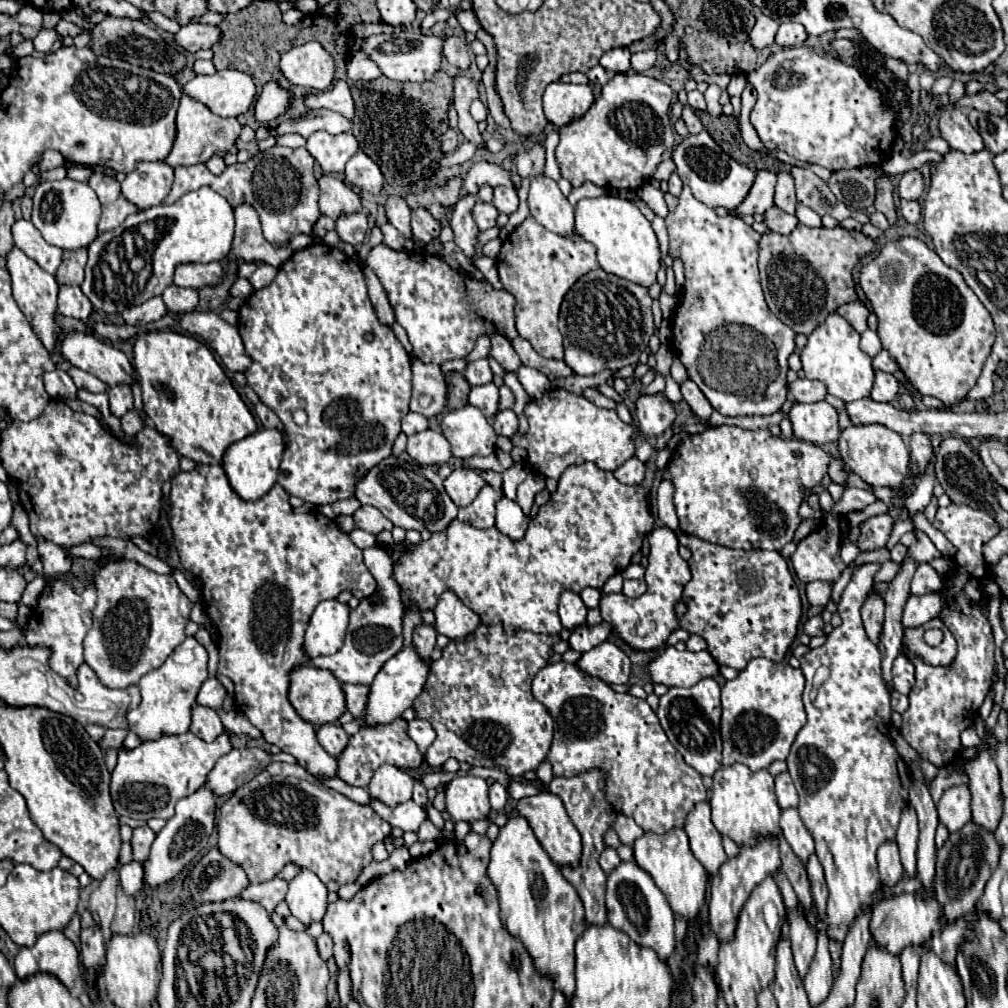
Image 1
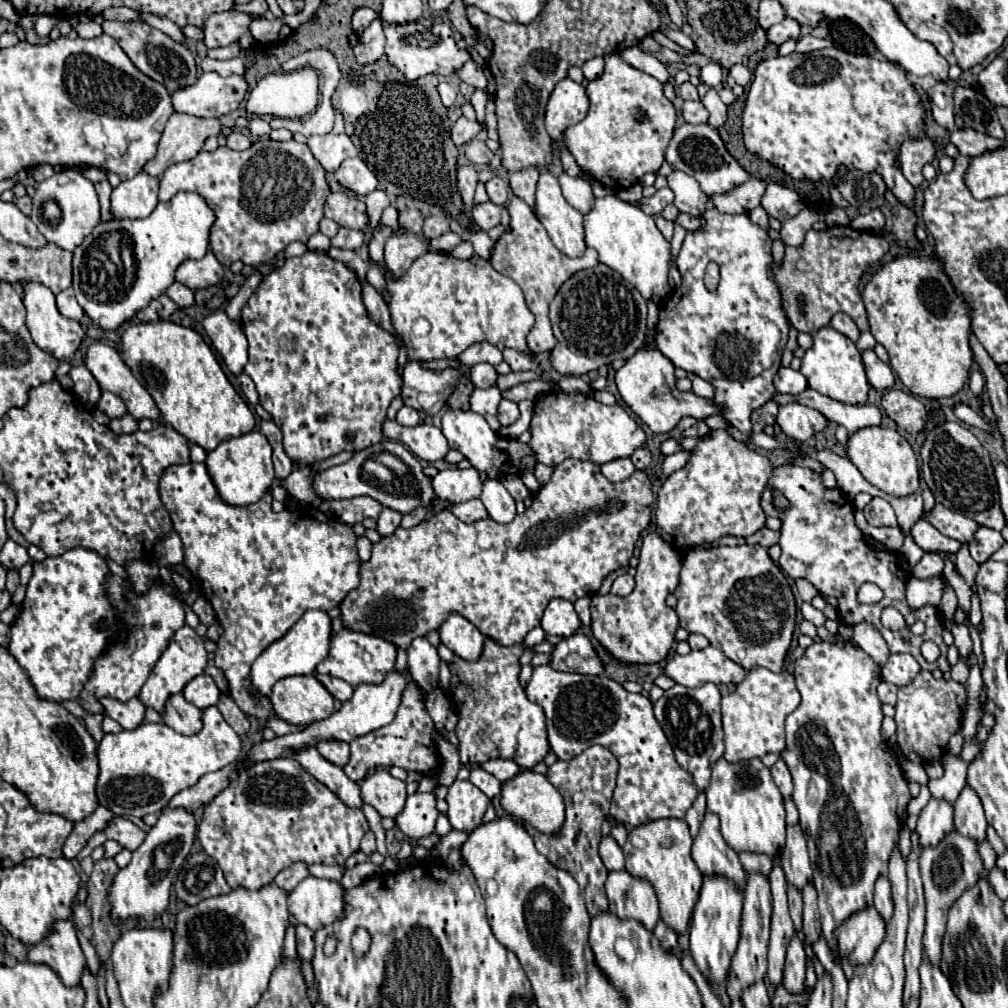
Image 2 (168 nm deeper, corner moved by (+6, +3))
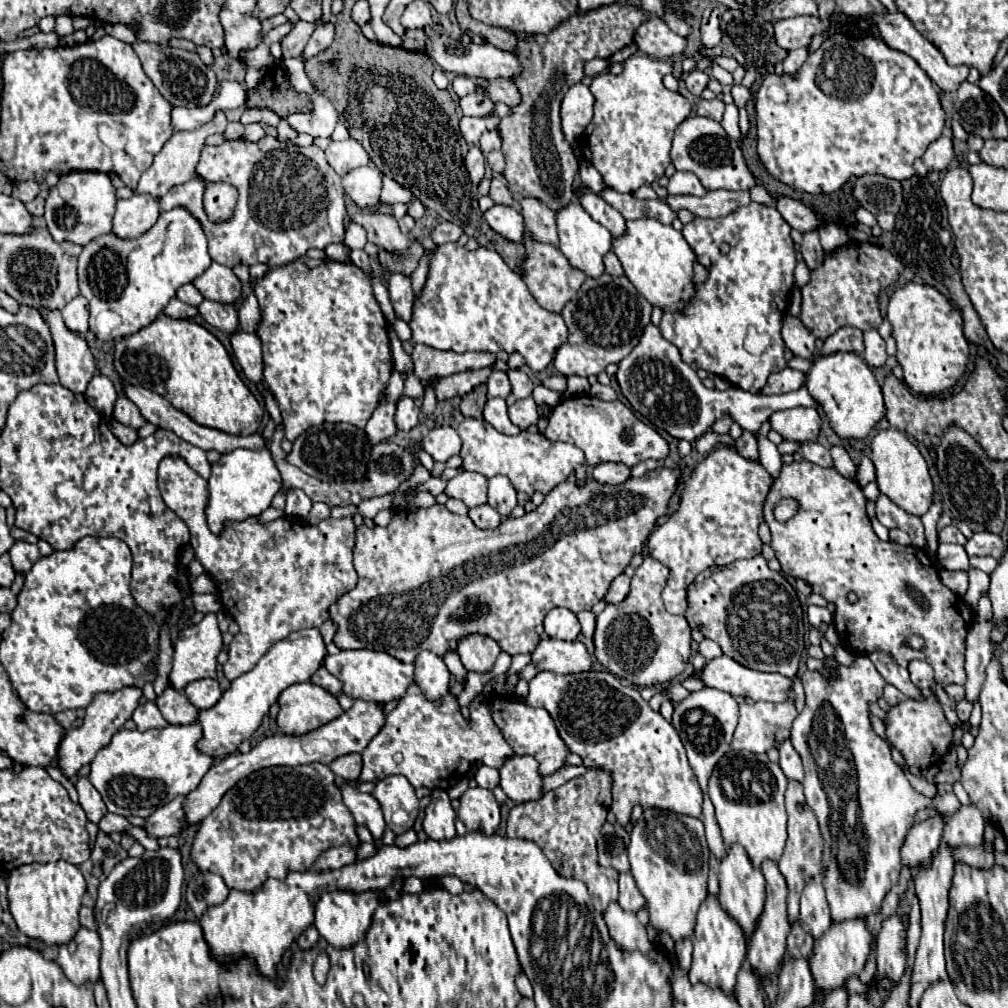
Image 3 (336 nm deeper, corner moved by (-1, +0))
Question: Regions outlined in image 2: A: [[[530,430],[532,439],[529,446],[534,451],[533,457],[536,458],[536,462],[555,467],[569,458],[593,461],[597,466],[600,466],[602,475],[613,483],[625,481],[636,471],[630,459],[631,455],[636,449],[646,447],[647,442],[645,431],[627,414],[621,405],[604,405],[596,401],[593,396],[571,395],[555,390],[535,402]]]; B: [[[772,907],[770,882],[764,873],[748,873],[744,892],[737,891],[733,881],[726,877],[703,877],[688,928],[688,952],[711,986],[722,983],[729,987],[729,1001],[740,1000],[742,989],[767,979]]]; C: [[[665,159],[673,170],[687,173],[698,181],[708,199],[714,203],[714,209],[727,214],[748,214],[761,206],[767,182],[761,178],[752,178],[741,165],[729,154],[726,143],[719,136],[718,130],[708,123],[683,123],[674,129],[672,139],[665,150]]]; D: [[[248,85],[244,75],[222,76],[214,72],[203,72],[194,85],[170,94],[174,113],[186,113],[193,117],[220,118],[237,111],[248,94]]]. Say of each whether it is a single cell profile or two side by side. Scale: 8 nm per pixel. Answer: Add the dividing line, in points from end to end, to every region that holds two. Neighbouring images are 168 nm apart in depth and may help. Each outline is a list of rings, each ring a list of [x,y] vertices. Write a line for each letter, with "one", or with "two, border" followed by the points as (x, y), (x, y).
A: two, border (629, 458), (622, 456), (604, 462), (600, 466)
B: two, border (742, 892), (739, 938), (730, 960), (728, 975), (725, 979), (726, 985)
C: two, border (752, 178), (725, 192), (712, 193), (708, 196)
D: one

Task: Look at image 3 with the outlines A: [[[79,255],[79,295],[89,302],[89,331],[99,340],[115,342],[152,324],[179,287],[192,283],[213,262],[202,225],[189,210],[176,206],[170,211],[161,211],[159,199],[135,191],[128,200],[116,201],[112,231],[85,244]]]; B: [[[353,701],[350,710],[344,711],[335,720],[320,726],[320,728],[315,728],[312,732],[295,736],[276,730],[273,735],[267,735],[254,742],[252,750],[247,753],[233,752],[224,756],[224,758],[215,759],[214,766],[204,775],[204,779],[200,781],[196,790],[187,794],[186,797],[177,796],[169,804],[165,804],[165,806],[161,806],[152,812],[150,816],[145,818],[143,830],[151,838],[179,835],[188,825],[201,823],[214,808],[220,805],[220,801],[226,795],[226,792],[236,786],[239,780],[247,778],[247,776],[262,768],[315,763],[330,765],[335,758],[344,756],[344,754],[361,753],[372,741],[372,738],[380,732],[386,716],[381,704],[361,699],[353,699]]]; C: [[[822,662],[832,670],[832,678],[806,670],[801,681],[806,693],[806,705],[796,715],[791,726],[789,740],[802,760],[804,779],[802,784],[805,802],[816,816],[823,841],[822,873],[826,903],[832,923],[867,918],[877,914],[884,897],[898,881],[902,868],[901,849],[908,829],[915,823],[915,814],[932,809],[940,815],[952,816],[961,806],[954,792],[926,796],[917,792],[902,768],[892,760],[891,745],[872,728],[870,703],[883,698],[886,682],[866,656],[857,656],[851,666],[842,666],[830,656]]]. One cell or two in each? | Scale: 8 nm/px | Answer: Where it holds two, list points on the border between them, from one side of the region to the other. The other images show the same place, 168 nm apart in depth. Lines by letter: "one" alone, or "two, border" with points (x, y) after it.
A: two, border (160, 210), (155, 222), (137, 237), (121, 237), (111, 232)
B: two, border (185, 797), (183, 810), (188, 824)
C: one

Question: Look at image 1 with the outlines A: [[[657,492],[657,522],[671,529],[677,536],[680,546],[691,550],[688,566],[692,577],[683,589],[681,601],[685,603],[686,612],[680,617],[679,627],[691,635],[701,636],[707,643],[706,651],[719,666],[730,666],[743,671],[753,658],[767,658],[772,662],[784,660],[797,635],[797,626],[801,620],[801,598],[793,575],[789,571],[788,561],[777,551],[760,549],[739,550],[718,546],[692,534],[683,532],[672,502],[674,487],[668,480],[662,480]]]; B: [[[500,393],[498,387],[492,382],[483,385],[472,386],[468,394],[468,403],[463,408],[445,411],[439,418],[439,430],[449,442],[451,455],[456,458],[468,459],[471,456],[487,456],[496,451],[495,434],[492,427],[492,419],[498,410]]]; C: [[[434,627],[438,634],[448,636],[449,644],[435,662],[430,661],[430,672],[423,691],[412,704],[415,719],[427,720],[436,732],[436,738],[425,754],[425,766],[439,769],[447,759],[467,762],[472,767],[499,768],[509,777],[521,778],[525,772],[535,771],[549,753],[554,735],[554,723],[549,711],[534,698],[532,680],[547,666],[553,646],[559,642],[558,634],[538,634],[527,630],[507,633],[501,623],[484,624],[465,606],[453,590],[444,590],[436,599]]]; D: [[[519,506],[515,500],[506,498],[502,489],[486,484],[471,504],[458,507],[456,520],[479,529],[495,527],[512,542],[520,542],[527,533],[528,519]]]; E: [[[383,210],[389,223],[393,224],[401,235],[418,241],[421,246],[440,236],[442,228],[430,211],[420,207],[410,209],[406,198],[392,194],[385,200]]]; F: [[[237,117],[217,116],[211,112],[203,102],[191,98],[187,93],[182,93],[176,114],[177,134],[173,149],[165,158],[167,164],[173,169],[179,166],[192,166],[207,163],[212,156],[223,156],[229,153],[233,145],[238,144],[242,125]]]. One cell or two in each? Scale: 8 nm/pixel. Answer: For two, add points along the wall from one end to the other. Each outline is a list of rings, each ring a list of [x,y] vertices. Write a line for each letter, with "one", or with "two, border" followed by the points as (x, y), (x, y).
A: one
B: two, border (467, 403), (474, 405), (490, 422)
C: two, border (482, 621), (462, 639), (450, 640)
D: two, border (504, 495), (496, 503), (494, 526)
E: two, border (411, 209), (409, 225), (413, 238)
F: one

